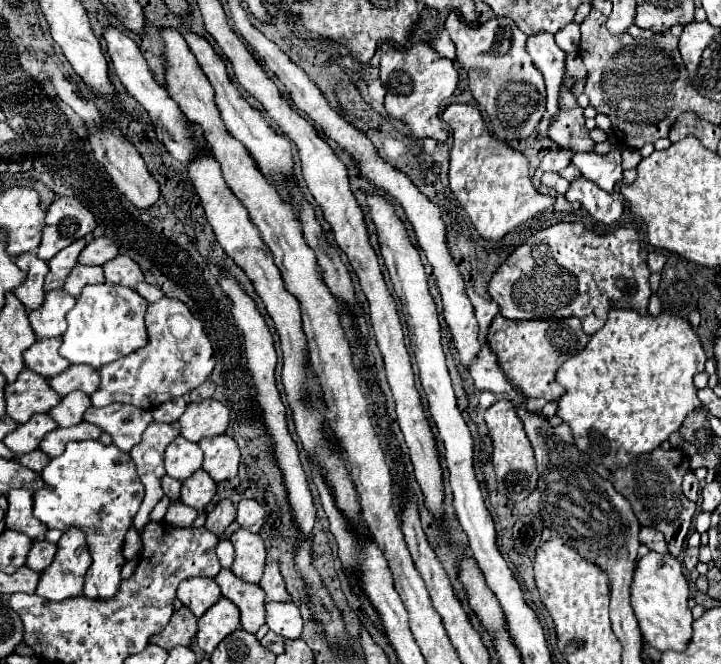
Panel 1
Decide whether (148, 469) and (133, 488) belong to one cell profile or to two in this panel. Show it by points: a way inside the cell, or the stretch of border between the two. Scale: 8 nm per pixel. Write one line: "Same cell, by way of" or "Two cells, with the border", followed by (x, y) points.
Two cells, with the border (129, 454), (136, 465), (139, 479), (144, 485), (144, 499), (132, 524)

